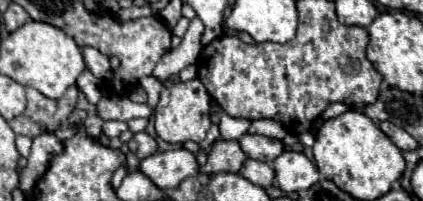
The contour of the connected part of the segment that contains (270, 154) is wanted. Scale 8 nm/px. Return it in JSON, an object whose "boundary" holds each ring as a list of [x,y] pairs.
{"boundary":[[[244,134],[238,140],[238,144],[248,158],[254,158],[266,164],[272,164],[284,152],[284,144],[280,140],[260,136],[260,134]]]}

